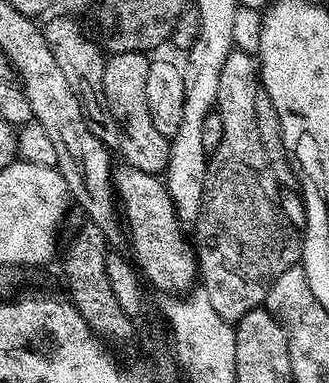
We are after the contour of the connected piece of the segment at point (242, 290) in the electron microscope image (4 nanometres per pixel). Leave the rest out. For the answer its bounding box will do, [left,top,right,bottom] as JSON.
[194,48,302,324]

